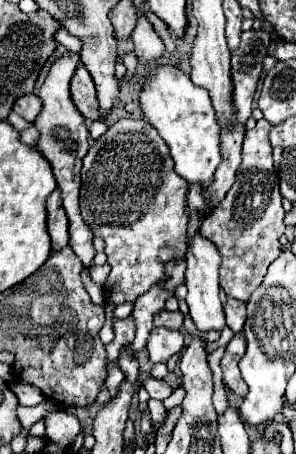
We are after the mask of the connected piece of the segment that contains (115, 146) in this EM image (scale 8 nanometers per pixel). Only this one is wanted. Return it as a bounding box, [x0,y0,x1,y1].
[81,119,189,305]

